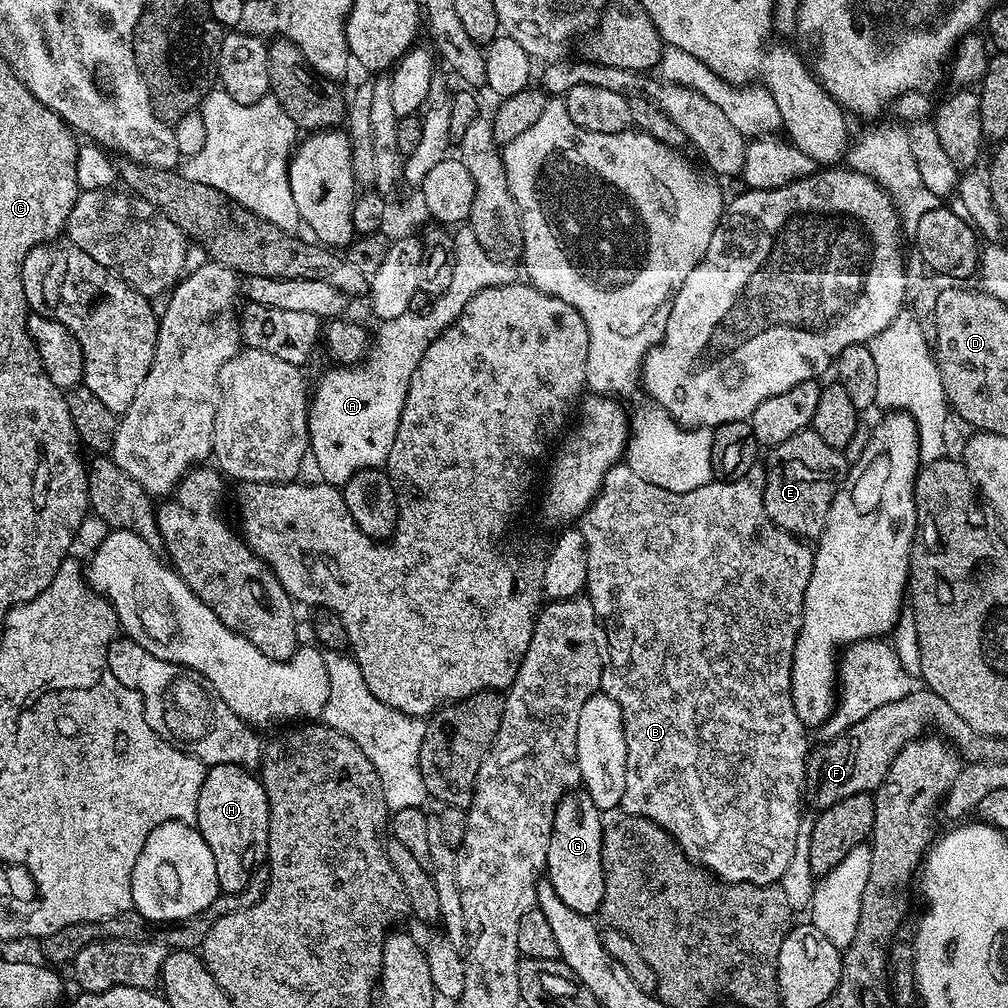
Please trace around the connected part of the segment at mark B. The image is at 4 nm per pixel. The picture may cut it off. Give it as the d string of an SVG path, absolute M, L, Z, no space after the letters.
M627 462L614 465L604 476L602 486L598 494L592 499L592 505L588 507L583 516L578 521L578 527L582 538L586 542L586 578L588 587L586 595L591 600L596 617L600 619L600 626L604 629L606 641L606 675L603 677L602 684L609 696L613 696L622 710L624 719L624 733L626 734L626 794L622 794L620 807L625 812L646 818L658 826L662 826L671 834L677 844L684 849L685 856L695 862L699 867L707 870L713 877L719 878L725 884L774 884L779 882L786 866L790 866L790 858L794 858L794 846L798 842L798 830L802 813L800 813L800 803L806 800L806 781L810 776L810 743L806 726L798 718L794 710L794 698L792 697L792 659L796 649L796 639L802 626L802 614L804 613L804 595L806 586L810 582L812 573L813 549L808 548L796 536L791 536L787 532L787 527L781 526L777 521L766 518L764 509L764 468L760 466L752 467L741 480L713 482L706 486L698 486L698 490L690 490L686 494L674 494L662 490L662 486L653 486L650 482L638 478L634 470L630 470Z

